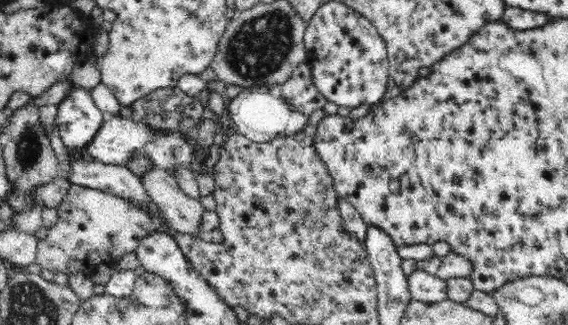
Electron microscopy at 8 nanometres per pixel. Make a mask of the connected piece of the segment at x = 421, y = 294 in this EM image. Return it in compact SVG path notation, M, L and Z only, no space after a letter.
M414 270L407 278L412 300L430 305L449 299L447 283L443 279L422 270Z

